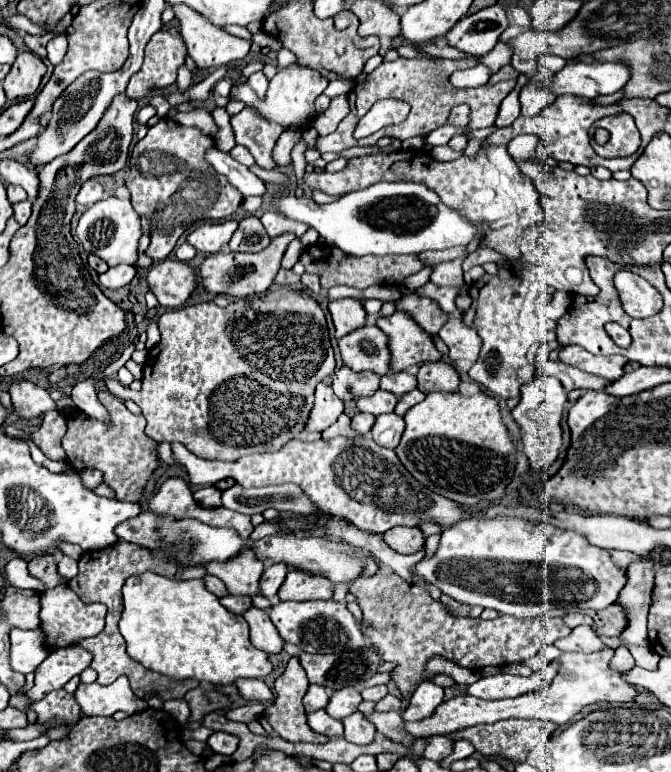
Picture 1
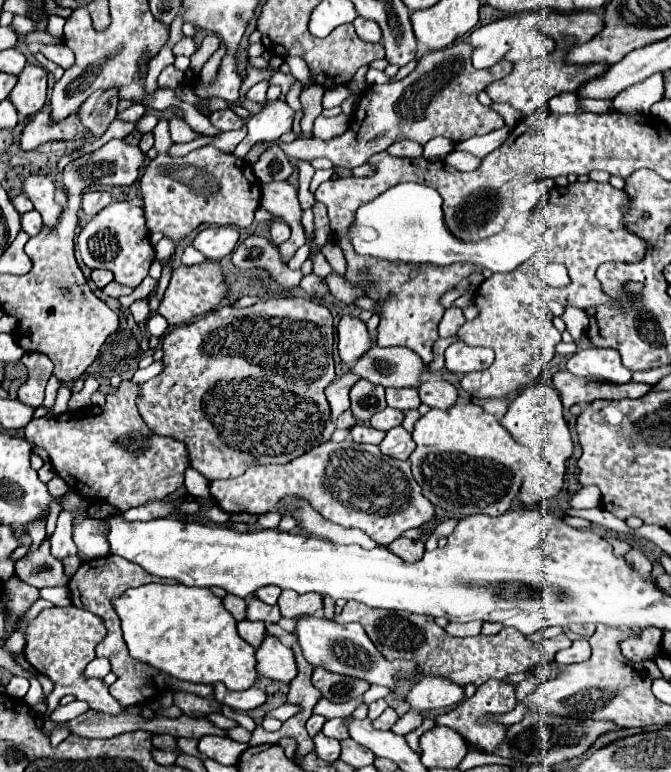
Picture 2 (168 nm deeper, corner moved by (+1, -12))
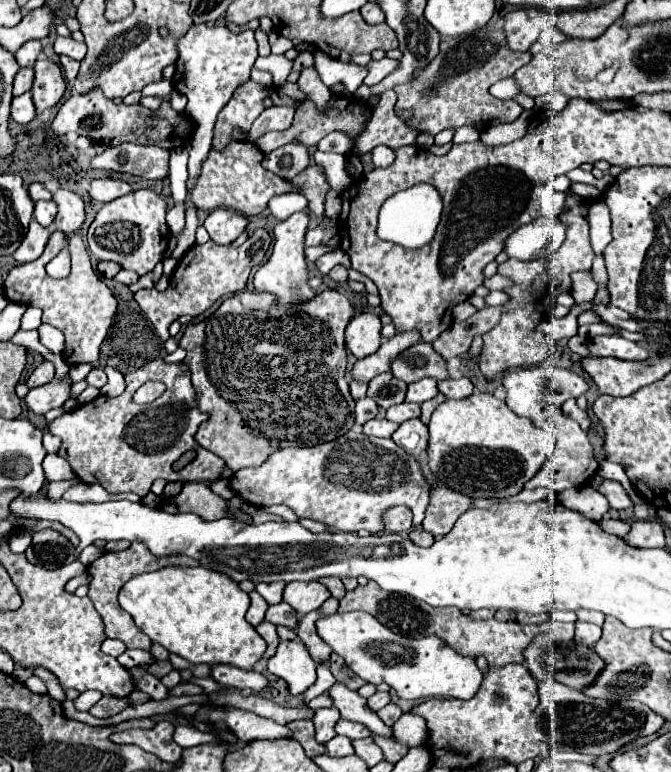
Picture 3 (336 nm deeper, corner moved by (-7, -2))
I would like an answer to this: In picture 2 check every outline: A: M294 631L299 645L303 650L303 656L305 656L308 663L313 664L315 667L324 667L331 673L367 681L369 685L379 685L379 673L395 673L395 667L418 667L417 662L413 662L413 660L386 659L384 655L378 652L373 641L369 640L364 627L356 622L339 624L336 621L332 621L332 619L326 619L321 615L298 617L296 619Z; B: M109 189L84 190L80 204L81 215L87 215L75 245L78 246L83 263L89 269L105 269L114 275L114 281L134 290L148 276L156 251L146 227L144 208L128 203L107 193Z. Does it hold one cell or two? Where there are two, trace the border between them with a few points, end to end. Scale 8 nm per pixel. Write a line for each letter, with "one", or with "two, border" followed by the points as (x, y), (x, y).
A: one
B: two, border (115, 199), (101, 209), (87, 219)

